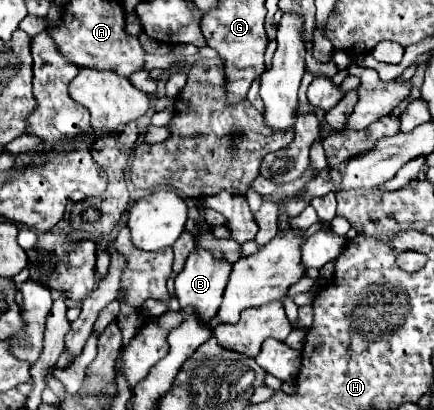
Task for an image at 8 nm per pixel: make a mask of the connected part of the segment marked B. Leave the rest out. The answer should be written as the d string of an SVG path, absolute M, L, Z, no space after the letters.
M195 241L195 251L187 257L185 269L175 279L175 293L179 297L181 307L191 305L199 313L201 321L209 321L217 313L217 309L221 305L221 297L223 297L225 285L229 281L229 275L231 275L231 263L225 257L215 257L211 251L203 249Z

